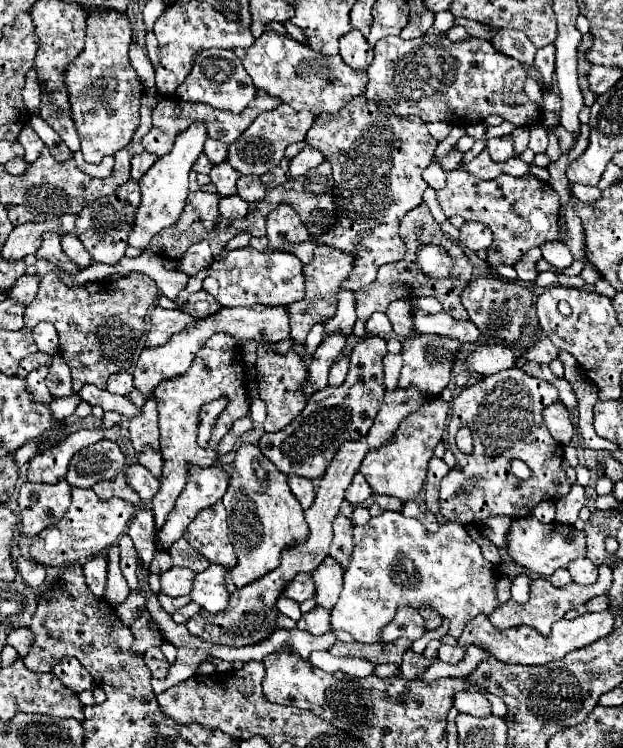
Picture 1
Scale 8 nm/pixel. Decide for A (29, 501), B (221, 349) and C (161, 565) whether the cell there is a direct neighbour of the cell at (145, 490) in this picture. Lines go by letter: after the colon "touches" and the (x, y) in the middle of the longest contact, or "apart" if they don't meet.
A: apart
B: touches (158, 489)
C: apart

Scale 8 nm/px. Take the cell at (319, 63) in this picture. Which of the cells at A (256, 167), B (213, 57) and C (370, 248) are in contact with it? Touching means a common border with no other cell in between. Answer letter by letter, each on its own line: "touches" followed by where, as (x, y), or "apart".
A: touches (298, 110)
B: touches (244, 67)
C: touches (341, 108)

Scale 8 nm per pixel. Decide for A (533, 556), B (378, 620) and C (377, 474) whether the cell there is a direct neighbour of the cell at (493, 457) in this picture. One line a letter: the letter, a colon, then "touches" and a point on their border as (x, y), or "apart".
A: touches (522, 517)
B: touches (456, 521)
C: touches (447, 421)

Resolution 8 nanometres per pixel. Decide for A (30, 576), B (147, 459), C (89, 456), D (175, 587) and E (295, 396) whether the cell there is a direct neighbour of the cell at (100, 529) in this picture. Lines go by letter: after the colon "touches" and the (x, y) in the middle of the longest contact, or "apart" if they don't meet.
A: touches (37, 562)
B: apart
C: touches (80, 487)
D: apart
E: apart

